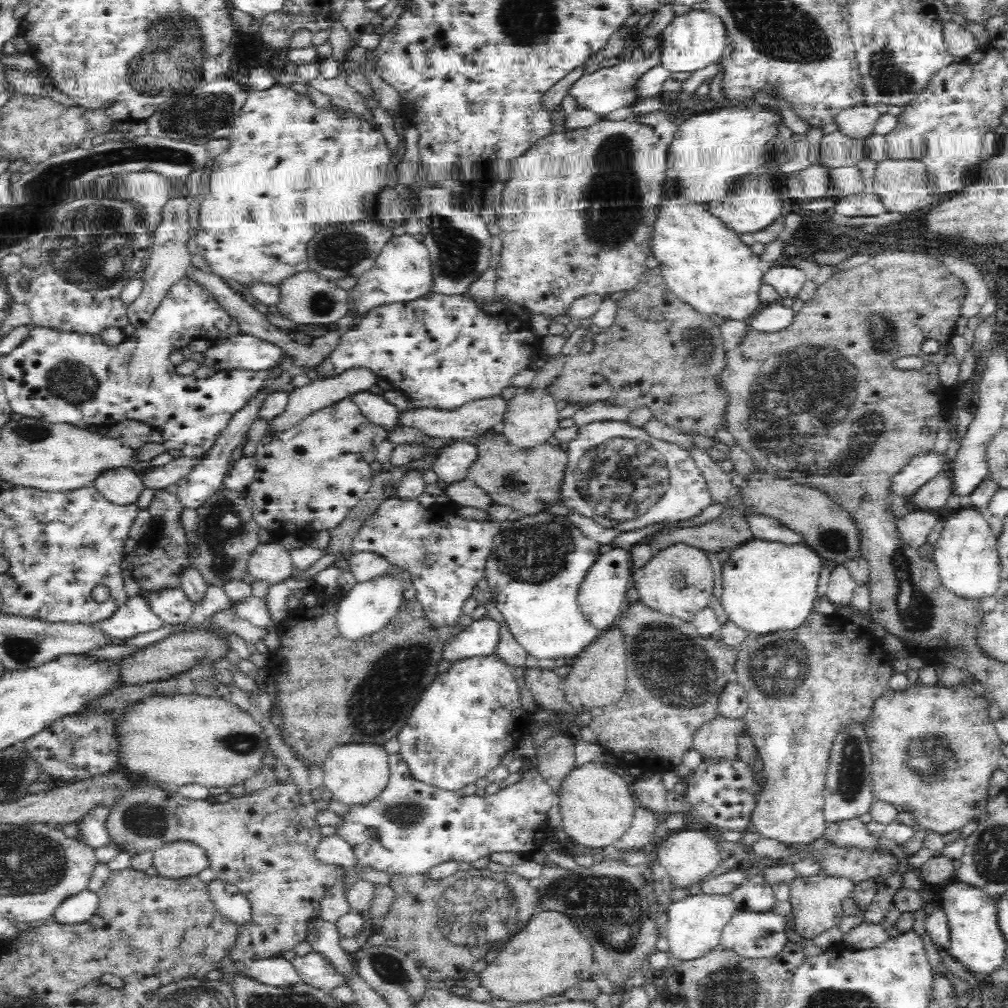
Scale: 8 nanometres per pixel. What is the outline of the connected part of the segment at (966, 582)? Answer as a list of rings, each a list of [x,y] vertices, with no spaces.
[[[962,507],[950,513],[933,546],[933,563],[941,583],[963,600],[984,600],[998,592],[1002,578],[1002,563],[998,556],[997,536],[989,527],[987,514],[975,507]]]

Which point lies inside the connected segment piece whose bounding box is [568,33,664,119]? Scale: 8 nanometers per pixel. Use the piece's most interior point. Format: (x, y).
(607, 89)

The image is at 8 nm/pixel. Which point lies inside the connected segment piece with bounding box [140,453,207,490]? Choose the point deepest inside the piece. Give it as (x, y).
(160, 477)

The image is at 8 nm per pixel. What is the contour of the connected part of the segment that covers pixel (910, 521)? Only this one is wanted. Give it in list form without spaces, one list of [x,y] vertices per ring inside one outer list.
[[[914,509],[910,514],[897,519],[896,528],[902,541],[918,549],[927,543],[928,534],[936,524],[938,524],[938,517],[934,514]]]

